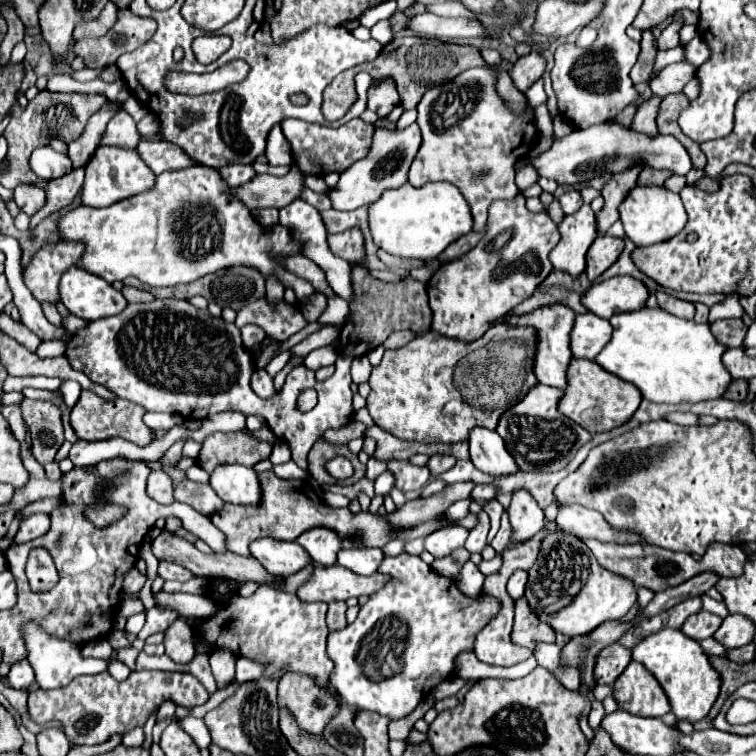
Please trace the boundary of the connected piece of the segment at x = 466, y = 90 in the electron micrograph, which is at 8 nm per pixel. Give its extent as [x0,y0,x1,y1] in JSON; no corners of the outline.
[408,68,536,232]

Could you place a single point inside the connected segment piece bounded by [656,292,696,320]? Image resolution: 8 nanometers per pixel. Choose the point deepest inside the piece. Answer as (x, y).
(675, 306)

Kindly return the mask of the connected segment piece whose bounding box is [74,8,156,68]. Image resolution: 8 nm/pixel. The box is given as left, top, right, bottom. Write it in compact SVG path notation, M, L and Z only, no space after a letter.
M130 8L118 12L118 20L104 38L88 38L74 44L74 52L84 58L88 68L102 68L114 64L124 52L132 52L156 32L154 18L132 14Z

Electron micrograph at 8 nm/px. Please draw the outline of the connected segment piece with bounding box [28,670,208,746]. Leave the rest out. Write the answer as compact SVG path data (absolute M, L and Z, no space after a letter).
M108 672L94 674L94 676L76 676L68 686L60 690L36 690L28 696L28 708L30 716L36 724L48 724L48 722L60 722L64 726L64 732L72 744L102 744L112 734L124 734L136 726L144 726L146 718L160 706L162 700L174 700L180 706L198 706L208 700L206 688L188 672L132 672L126 682L116 682Z

